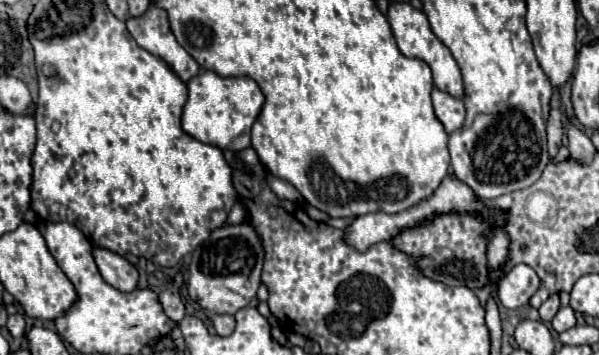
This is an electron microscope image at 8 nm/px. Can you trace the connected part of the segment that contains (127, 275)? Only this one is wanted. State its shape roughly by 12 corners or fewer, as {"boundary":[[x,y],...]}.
{"boundary":[[94,246],[100,276],[120,292],[138,286],[136,268],[120,254]]}

